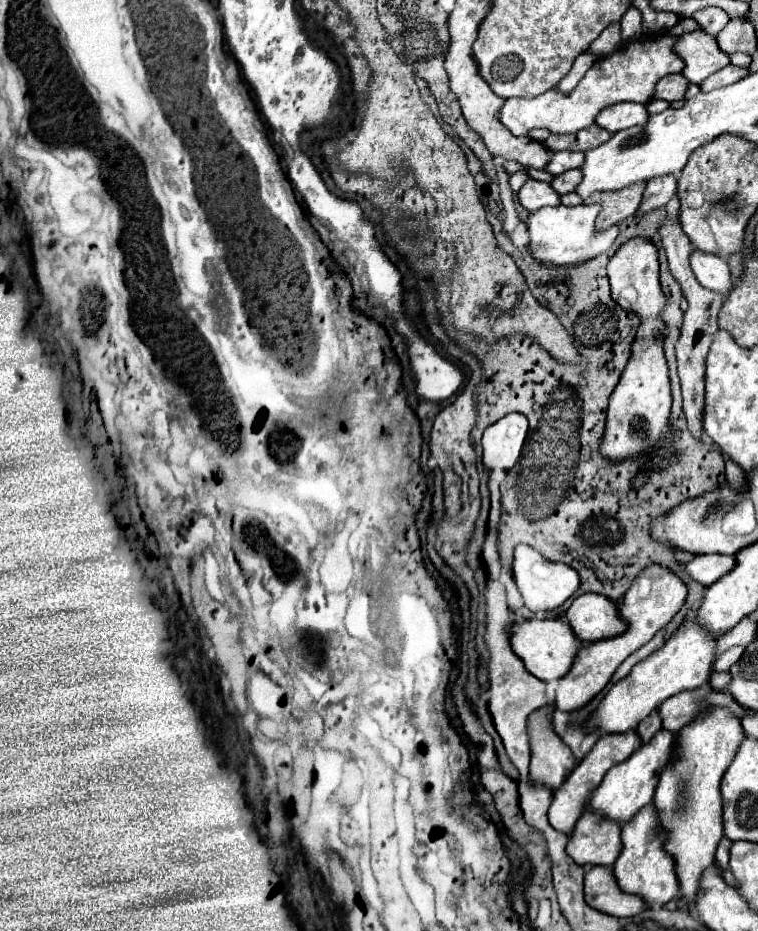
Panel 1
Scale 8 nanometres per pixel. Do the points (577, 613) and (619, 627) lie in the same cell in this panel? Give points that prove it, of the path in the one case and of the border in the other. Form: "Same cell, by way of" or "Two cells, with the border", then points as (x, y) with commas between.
Same cell, by way of (580, 623)

